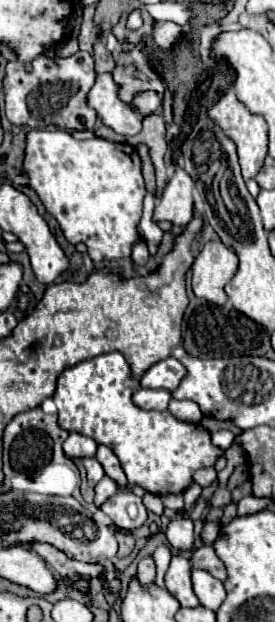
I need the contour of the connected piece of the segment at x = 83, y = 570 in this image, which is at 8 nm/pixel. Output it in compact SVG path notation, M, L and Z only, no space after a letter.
M29 543L29 547L39 553L41 557L45 557L53 569L63 575L63 577L100 577L103 575L103 567L101 565L89 565L83 561L73 561L69 557L65 557L65 553L61 553L59 549L53 549L53 545L45 545L45 543Z

